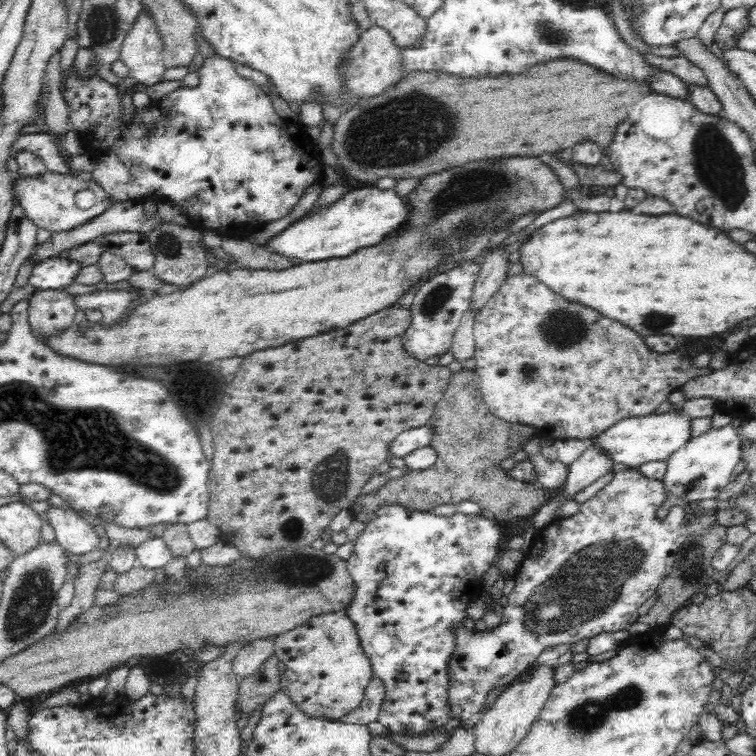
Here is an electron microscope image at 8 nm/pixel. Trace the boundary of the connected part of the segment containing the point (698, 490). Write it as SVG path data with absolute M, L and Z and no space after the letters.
M732 423L720 429L710 428L704 434L691 438L682 448L673 452L666 461L666 471L662 482L665 490L688 502L719 498L731 480L734 466L741 458L742 449Z

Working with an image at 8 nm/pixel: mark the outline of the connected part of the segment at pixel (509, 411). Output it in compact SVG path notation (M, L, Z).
M524 273L505 279L487 305L476 312L473 334L476 342L474 374L487 410L502 421L536 429L542 440L590 439L624 418L653 414L660 404L667 402L671 392L714 372L710 367L694 367L676 352L651 352L642 337L620 322L566 302L562 296L552 294L536 277Z

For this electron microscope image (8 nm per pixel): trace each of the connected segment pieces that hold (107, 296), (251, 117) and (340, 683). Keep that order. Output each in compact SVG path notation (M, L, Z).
M95 290L86 294L72 295L76 310L100 310L103 317L102 327L109 327L116 323L119 316L126 310L126 306L136 300L136 293L126 290Z
M214 55L205 59L204 64L197 71L199 72L199 84L196 87L182 86L180 90L175 89L159 99L150 99L149 103L142 108L134 106L133 116L129 120L122 113L121 98L117 85L110 84L95 74L84 76L78 73L72 64L69 66L64 78L62 78L61 93L64 101L66 101L71 128L81 134L85 142L86 153L95 162L95 169L88 177L94 183L100 185L113 202L123 203L130 199L139 201L144 197L153 197L156 200L169 199L183 208L189 218L190 226L197 228L199 231L207 228L219 232L222 237L231 236L232 238L240 238L240 240L248 239L270 222L289 214L292 208L298 204L306 187L314 184L315 181L321 181L324 164L321 161L319 147L308 138L306 129L298 123L292 123L286 118L280 117L274 111L272 99L270 99L268 92L264 92L260 85L250 79L238 75L236 73L236 64L230 59Z
M346 611L323 614L293 630L272 638L275 655L284 663L285 674L281 676L281 691L310 718L340 718L354 710L364 698L368 683L374 678L370 659L361 647L356 626Z

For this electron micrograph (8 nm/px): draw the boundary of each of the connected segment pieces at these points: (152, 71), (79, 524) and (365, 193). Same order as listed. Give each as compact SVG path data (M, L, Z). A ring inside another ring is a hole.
M143 7L126 32L119 59L128 67L130 77L136 78L140 84L154 86L163 80L166 70L161 55L163 46L148 9Z
M50 504L43 520L50 523L56 542L70 555L83 555L98 546L99 538L90 523L70 506L63 509Z
M375 186L362 187L346 192L330 204L330 206L320 206L316 210L311 210L299 220L296 220L281 232L269 237L263 247L269 247L271 252L286 256L286 258L298 258L304 262L318 262L322 258L344 258L346 254L352 254L354 250L374 246L378 244L392 230L396 230L402 220L406 220L408 205L405 197L400 197L394 193L393 189L379 190Z

